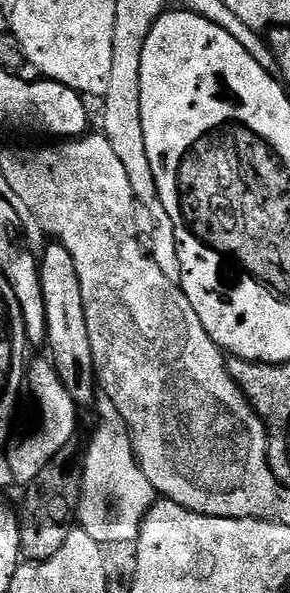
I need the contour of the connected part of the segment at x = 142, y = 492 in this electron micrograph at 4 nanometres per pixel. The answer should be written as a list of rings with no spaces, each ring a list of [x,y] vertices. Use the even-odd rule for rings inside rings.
[[[102,394],[97,397],[97,408],[98,429],[86,448],[86,465],[80,471],[76,524],[100,545],[133,545],[137,541],[146,511],[155,502],[156,493],[152,482],[144,478],[144,470],[134,453],[134,440],[116,406]]]

